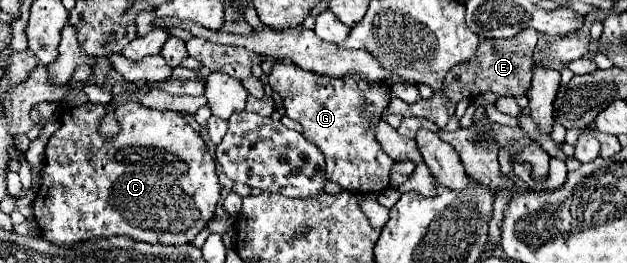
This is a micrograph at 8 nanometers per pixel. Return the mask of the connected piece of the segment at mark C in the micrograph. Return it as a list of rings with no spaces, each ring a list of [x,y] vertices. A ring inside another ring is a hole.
[[[94,103],[69,108],[62,115],[60,129],[50,137],[44,153],[42,185],[32,205],[42,237],[60,247],[90,241],[92,237],[112,235],[160,245],[192,243],[192,239],[214,217],[214,209],[220,199],[216,163],[208,153],[204,139],[180,113],[154,111],[138,103],[124,103],[116,109],[120,133],[108,139],[100,135],[100,121],[106,111],[106,105]]]

